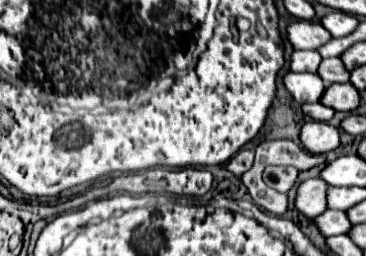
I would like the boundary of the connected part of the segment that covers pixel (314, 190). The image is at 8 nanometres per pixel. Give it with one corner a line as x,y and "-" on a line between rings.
314,178
314,180
304,180
298,188
298,196
296,196
296,208
300,212
304,212
308,218
316,218
322,212
328,210
326,204
326,190
328,184
324,184
324,180

